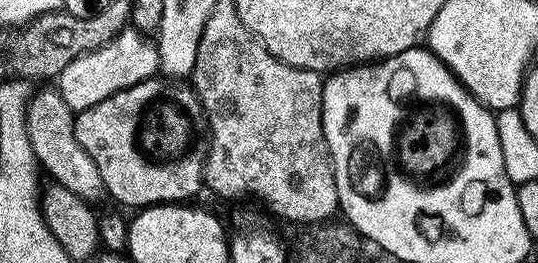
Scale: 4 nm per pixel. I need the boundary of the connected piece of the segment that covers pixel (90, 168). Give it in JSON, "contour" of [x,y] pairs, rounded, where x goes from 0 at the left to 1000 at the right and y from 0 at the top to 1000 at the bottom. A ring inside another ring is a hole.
{"contour":[[[104,338],[72,342],[56,373],[52,403],[52,517],[58,532],[59,570],[67,586],[71,627],[89,662],[104,703],[125,715],[128,730],[145,741],[158,768],[180,776],[180,764],[197,757],[195,703],[184,665],[184,639],[169,593],[154,574],[138,510],[138,422],[125,411]]]}

